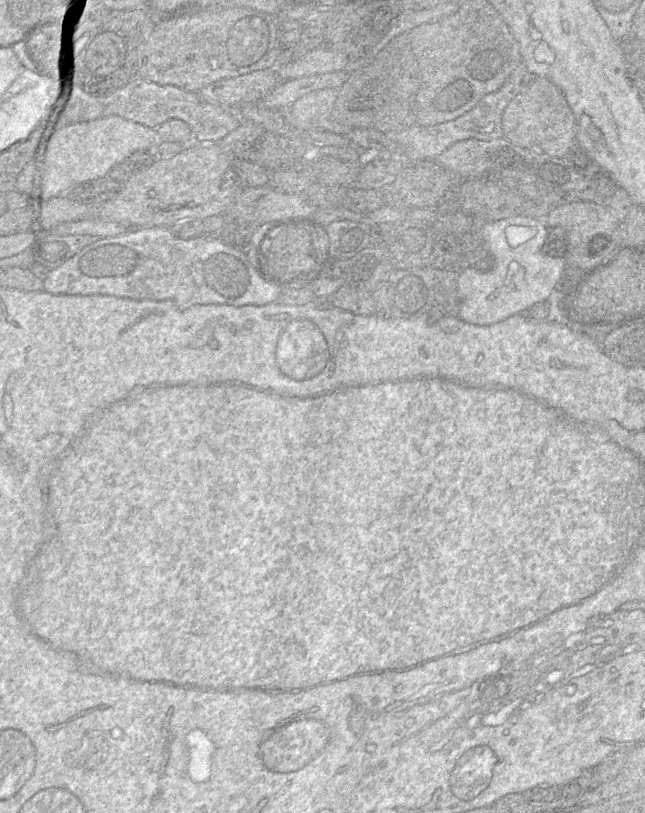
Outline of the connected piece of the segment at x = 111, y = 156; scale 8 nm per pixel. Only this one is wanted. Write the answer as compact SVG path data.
M116 115L66 124L52 133L50 138L40 146L34 158L17 175L16 190L32 199L47 200L65 195L75 185L107 176L115 165L126 160L133 152L155 146L158 142L156 128L150 128Z

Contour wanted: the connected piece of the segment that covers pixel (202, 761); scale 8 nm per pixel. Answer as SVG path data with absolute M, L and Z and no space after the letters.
M200 729L189 732L186 739L189 751L190 779L196 782L205 781L210 773L215 745L208 735Z

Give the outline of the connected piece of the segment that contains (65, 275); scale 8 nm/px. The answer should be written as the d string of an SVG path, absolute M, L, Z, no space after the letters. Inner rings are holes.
M152 226L144 228L129 228L129 230L118 236L99 238L95 242L85 246L82 250L68 259L62 265L50 269L47 277L43 280L44 290L52 294L68 295L112 295L135 300L171 300L181 309L189 308L193 305L206 304L228 304L233 306L255 305L264 306L269 303L278 301L281 288L264 280L249 262L247 257L237 249L225 244L220 239L209 239L206 237L196 237L188 240L177 237L171 228L163 226Z

